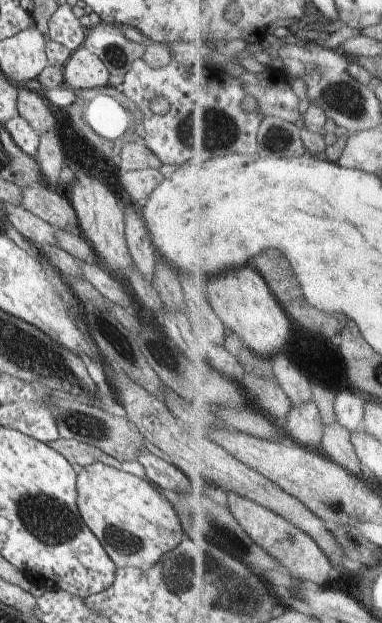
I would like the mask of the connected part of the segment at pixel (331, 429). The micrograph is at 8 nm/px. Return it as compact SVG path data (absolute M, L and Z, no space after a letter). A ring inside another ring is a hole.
M337 419L335 423L326 425L322 447L328 456L362 477L363 459L359 457L353 435L352 429Z

